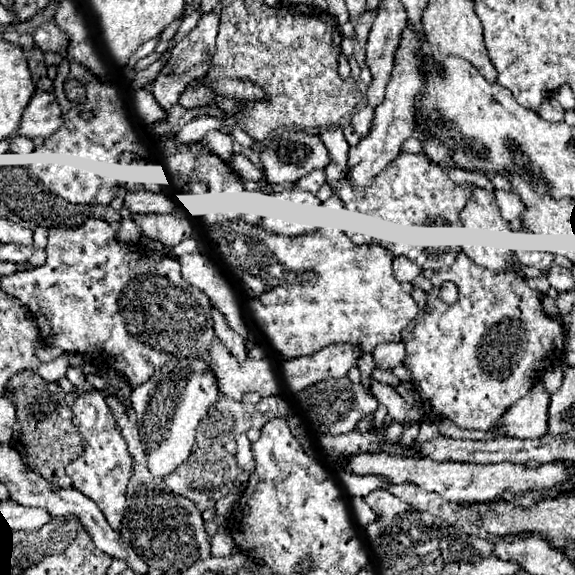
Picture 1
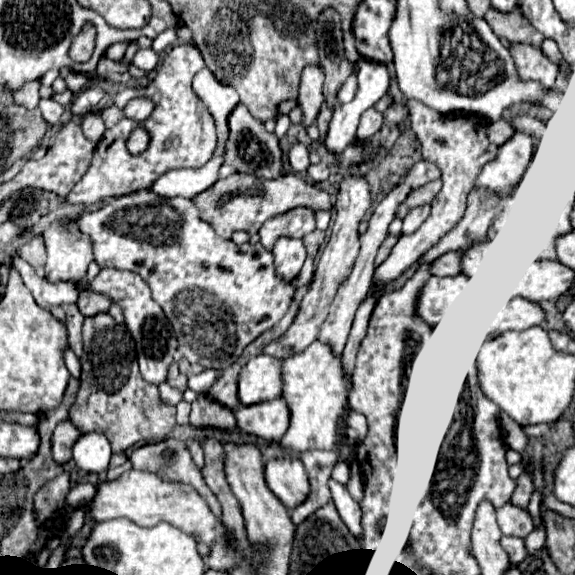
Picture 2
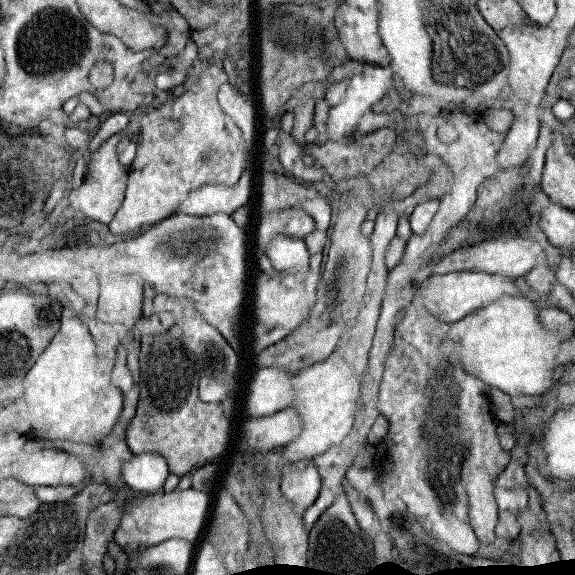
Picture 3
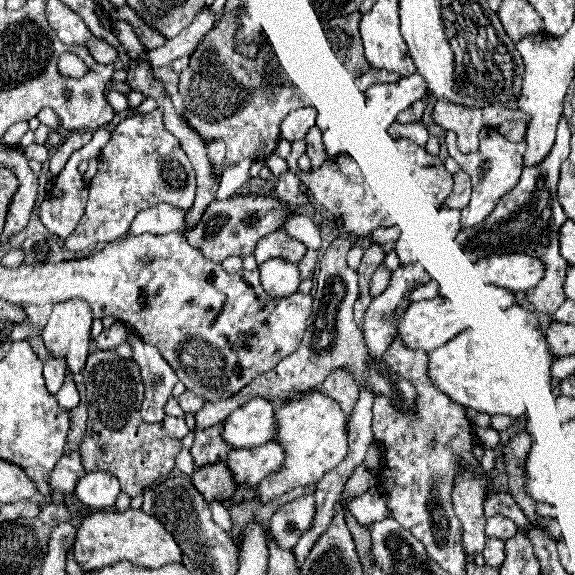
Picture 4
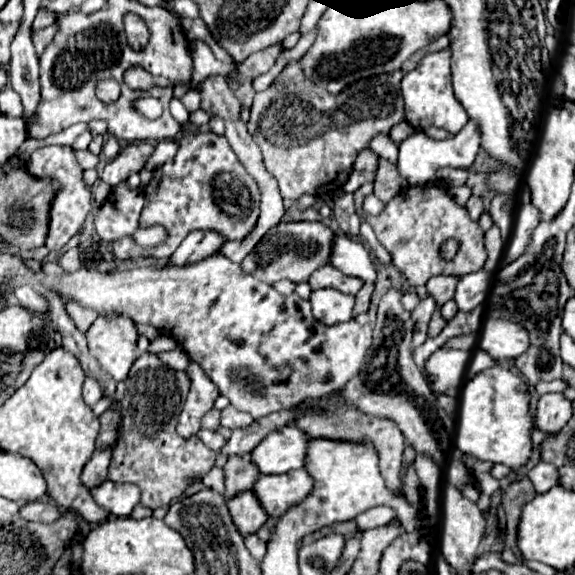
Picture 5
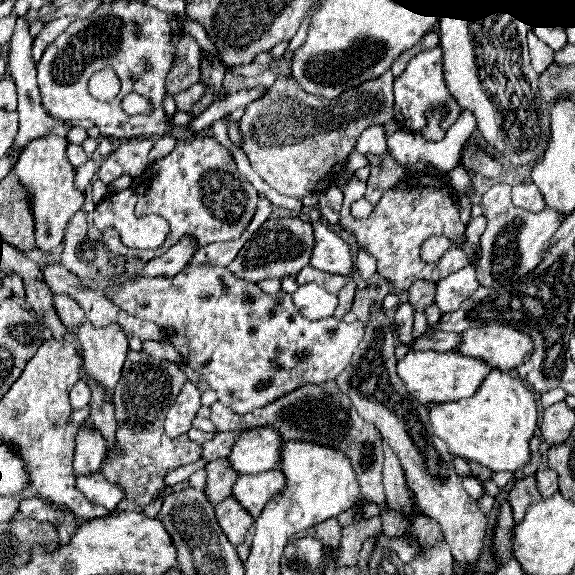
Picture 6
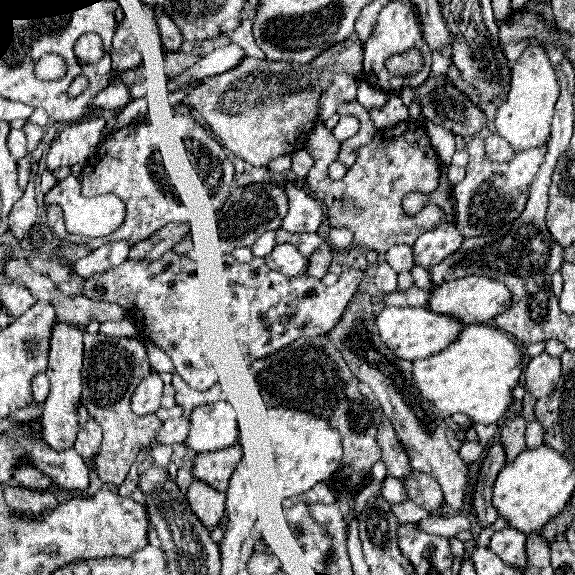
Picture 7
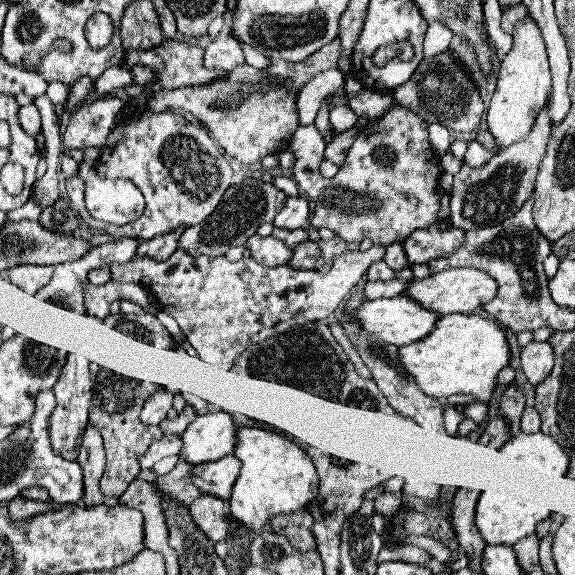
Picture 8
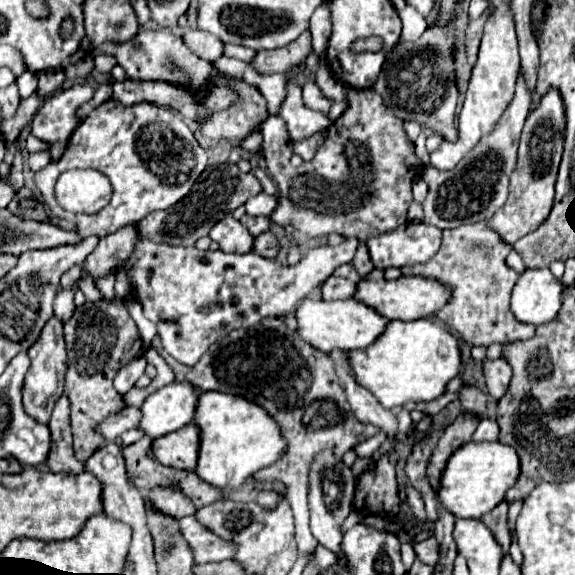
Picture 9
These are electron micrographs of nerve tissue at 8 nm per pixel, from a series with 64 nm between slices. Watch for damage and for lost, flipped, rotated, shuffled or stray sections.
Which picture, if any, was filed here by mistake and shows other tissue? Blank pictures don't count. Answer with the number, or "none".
1

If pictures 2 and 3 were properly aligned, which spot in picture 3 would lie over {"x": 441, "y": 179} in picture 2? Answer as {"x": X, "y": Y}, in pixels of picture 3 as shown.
{"x": 447, "y": 173}

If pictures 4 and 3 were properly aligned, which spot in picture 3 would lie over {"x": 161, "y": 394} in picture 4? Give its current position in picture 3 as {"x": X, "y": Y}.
{"x": 220, "y": 372}

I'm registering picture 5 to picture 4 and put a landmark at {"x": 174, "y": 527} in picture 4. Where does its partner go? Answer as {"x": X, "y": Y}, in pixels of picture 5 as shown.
{"x": 198, "y": 543}

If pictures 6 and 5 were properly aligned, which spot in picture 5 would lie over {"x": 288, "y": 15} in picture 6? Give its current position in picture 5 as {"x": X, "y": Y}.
{"x": 289, "y": 15}

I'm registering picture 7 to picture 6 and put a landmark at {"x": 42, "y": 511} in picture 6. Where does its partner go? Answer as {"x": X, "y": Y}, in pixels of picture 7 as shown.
{"x": 20, "y": 497}

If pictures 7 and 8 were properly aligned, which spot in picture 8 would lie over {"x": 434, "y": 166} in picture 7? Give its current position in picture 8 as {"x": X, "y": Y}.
{"x": 424, "y": 161}

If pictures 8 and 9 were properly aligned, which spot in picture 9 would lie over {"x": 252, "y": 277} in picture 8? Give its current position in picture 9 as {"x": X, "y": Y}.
{"x": 219, "y": 267}

